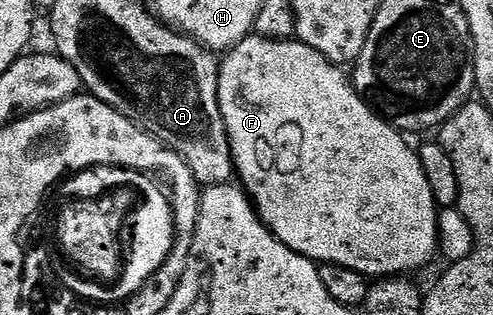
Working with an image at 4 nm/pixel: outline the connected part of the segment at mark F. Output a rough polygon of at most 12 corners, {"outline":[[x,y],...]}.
{"outline":[[304,41],[218,66],[279,241],[371,279],[436,257],[418,152]]}

